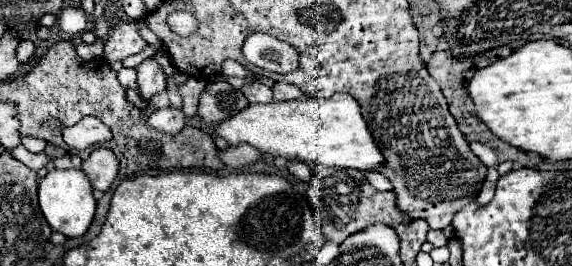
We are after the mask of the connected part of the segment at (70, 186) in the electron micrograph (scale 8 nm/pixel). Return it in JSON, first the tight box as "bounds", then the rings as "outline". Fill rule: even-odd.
{"bounds":[39,169,95,237],"outline":[[[51,169],[45,179],[39,181],[39,205],[53,231],[65,237],[81,237],[89,229],[95,217],[93,187],[83,169]]]}

